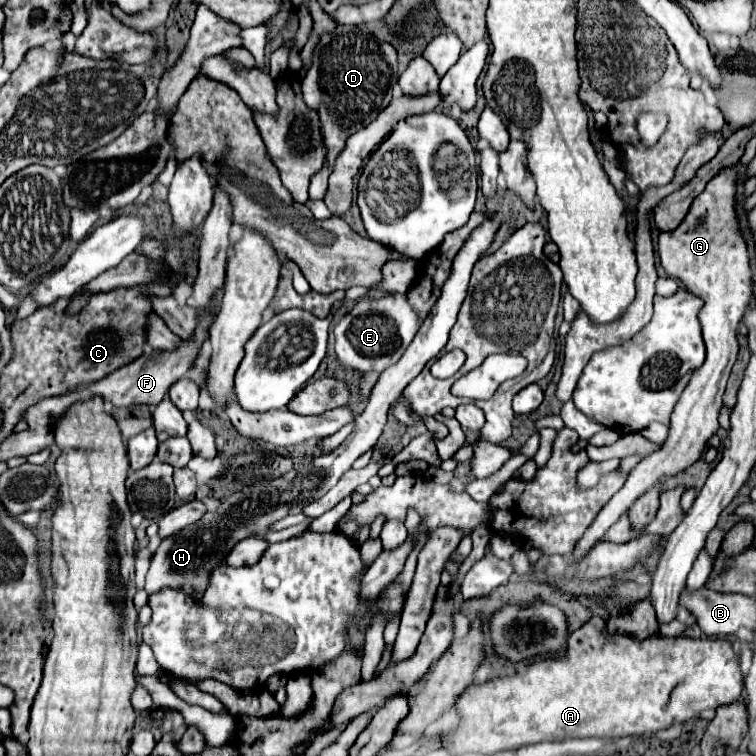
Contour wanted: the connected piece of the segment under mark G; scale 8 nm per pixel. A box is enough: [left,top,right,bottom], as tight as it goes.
[569,167,753,561]

